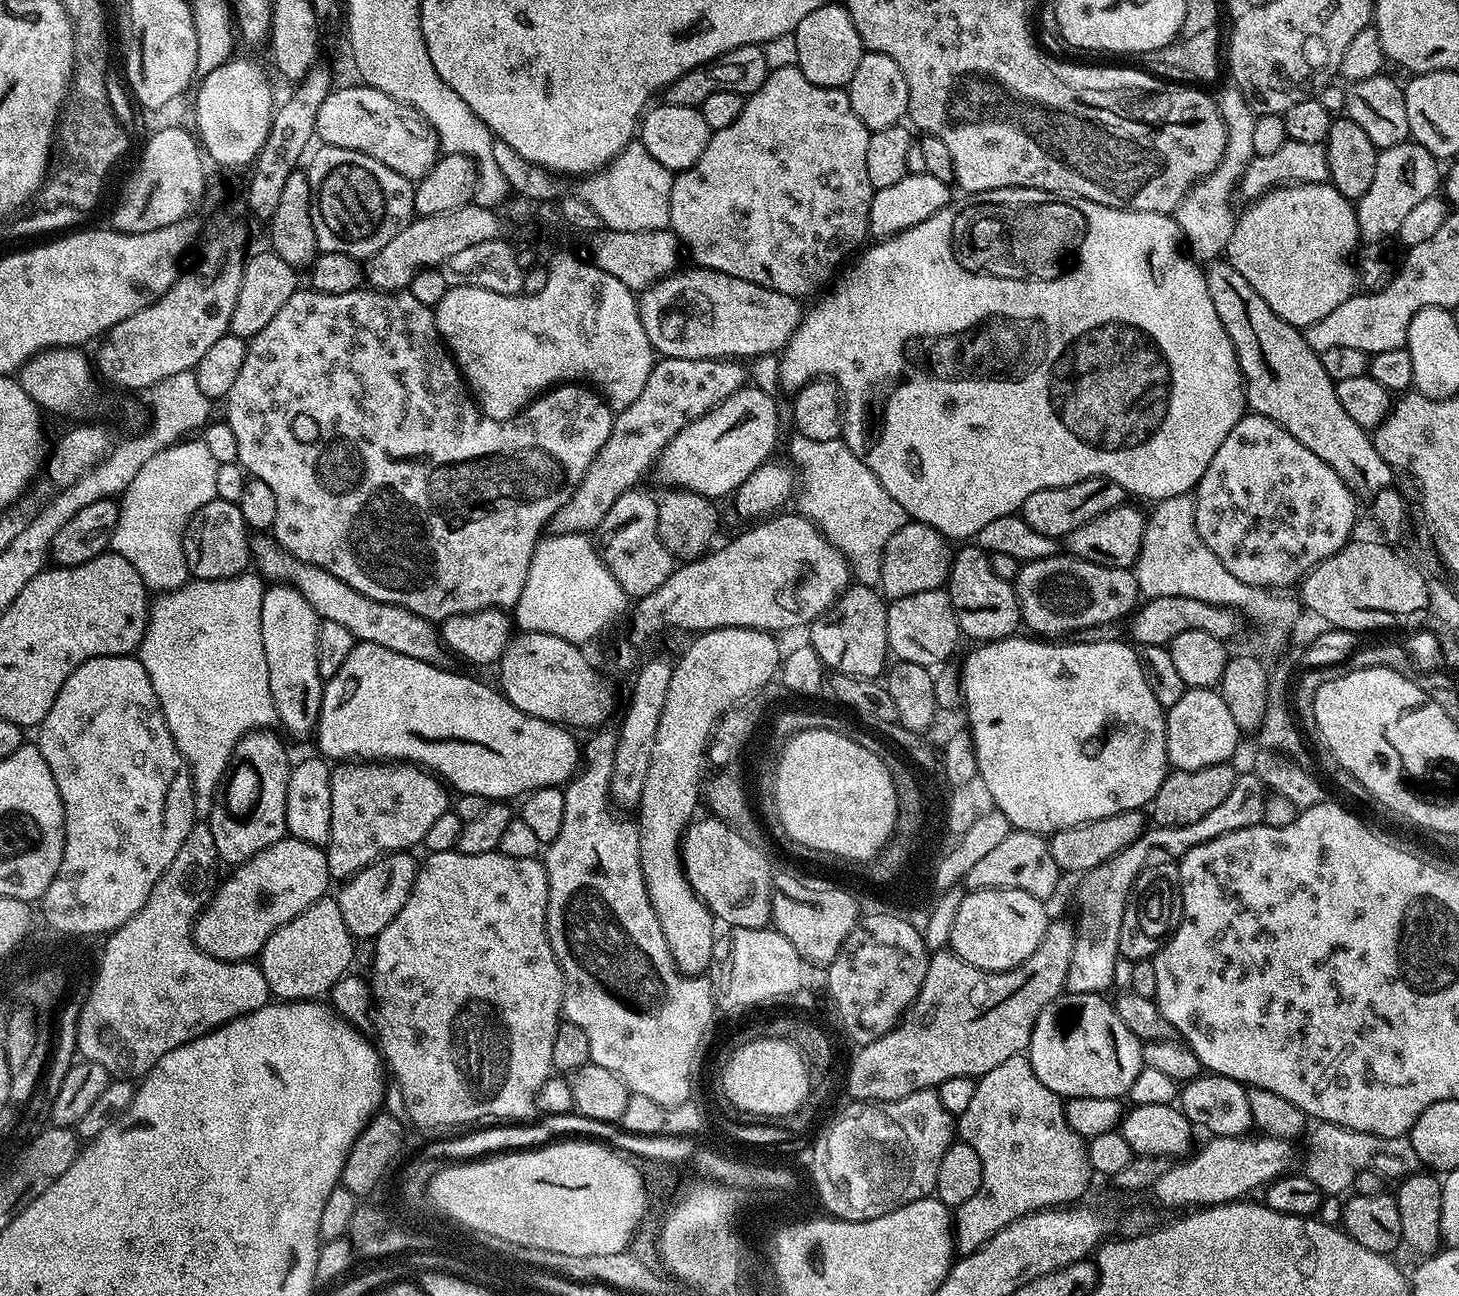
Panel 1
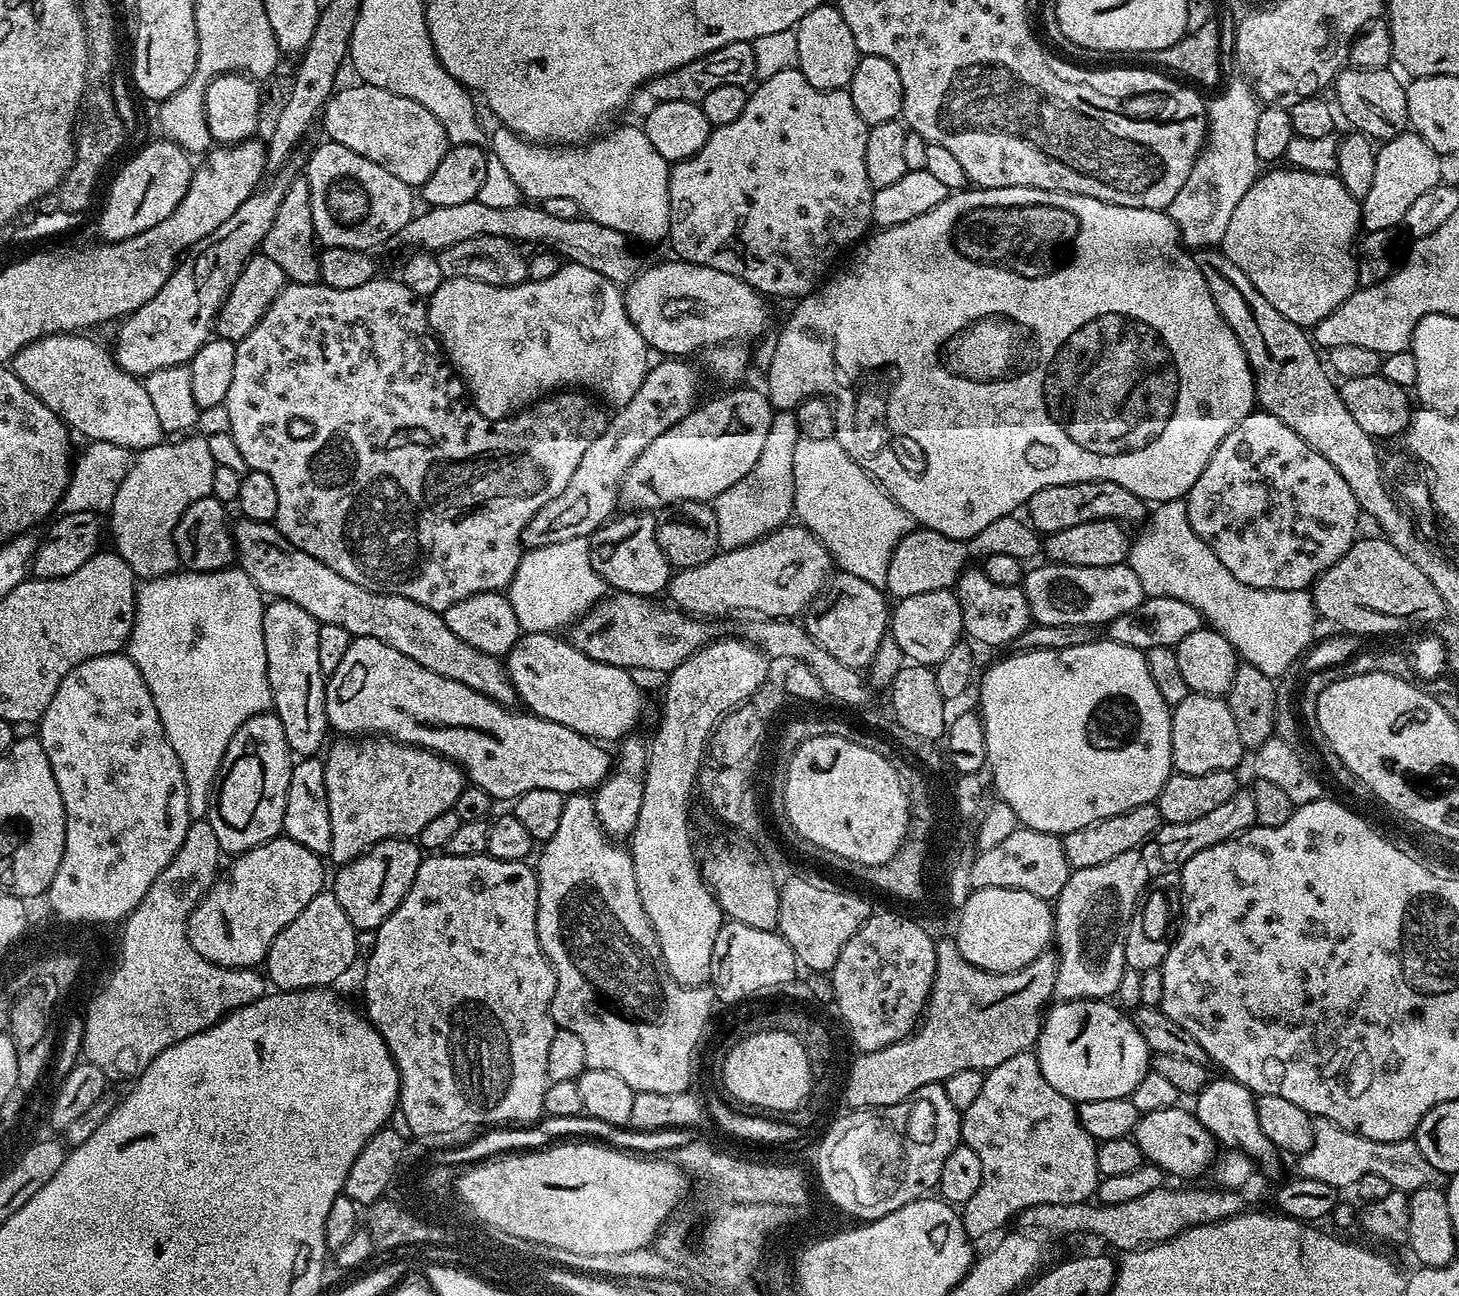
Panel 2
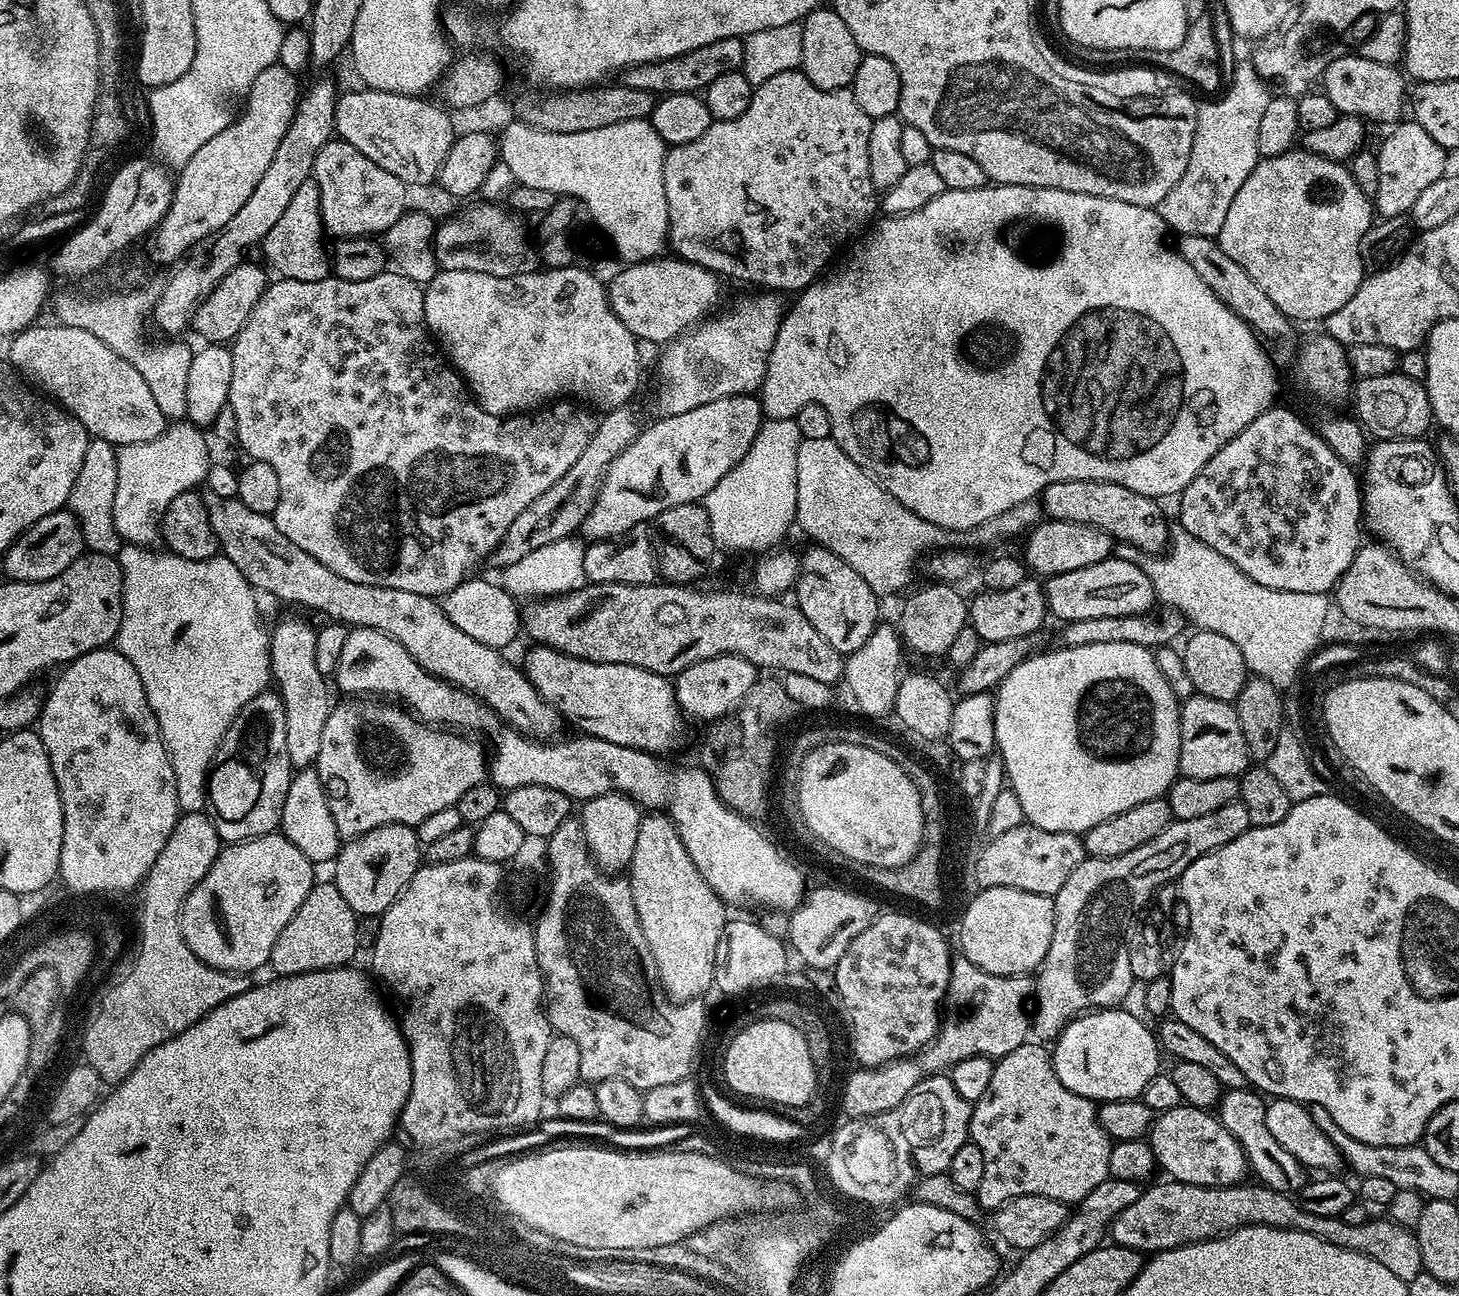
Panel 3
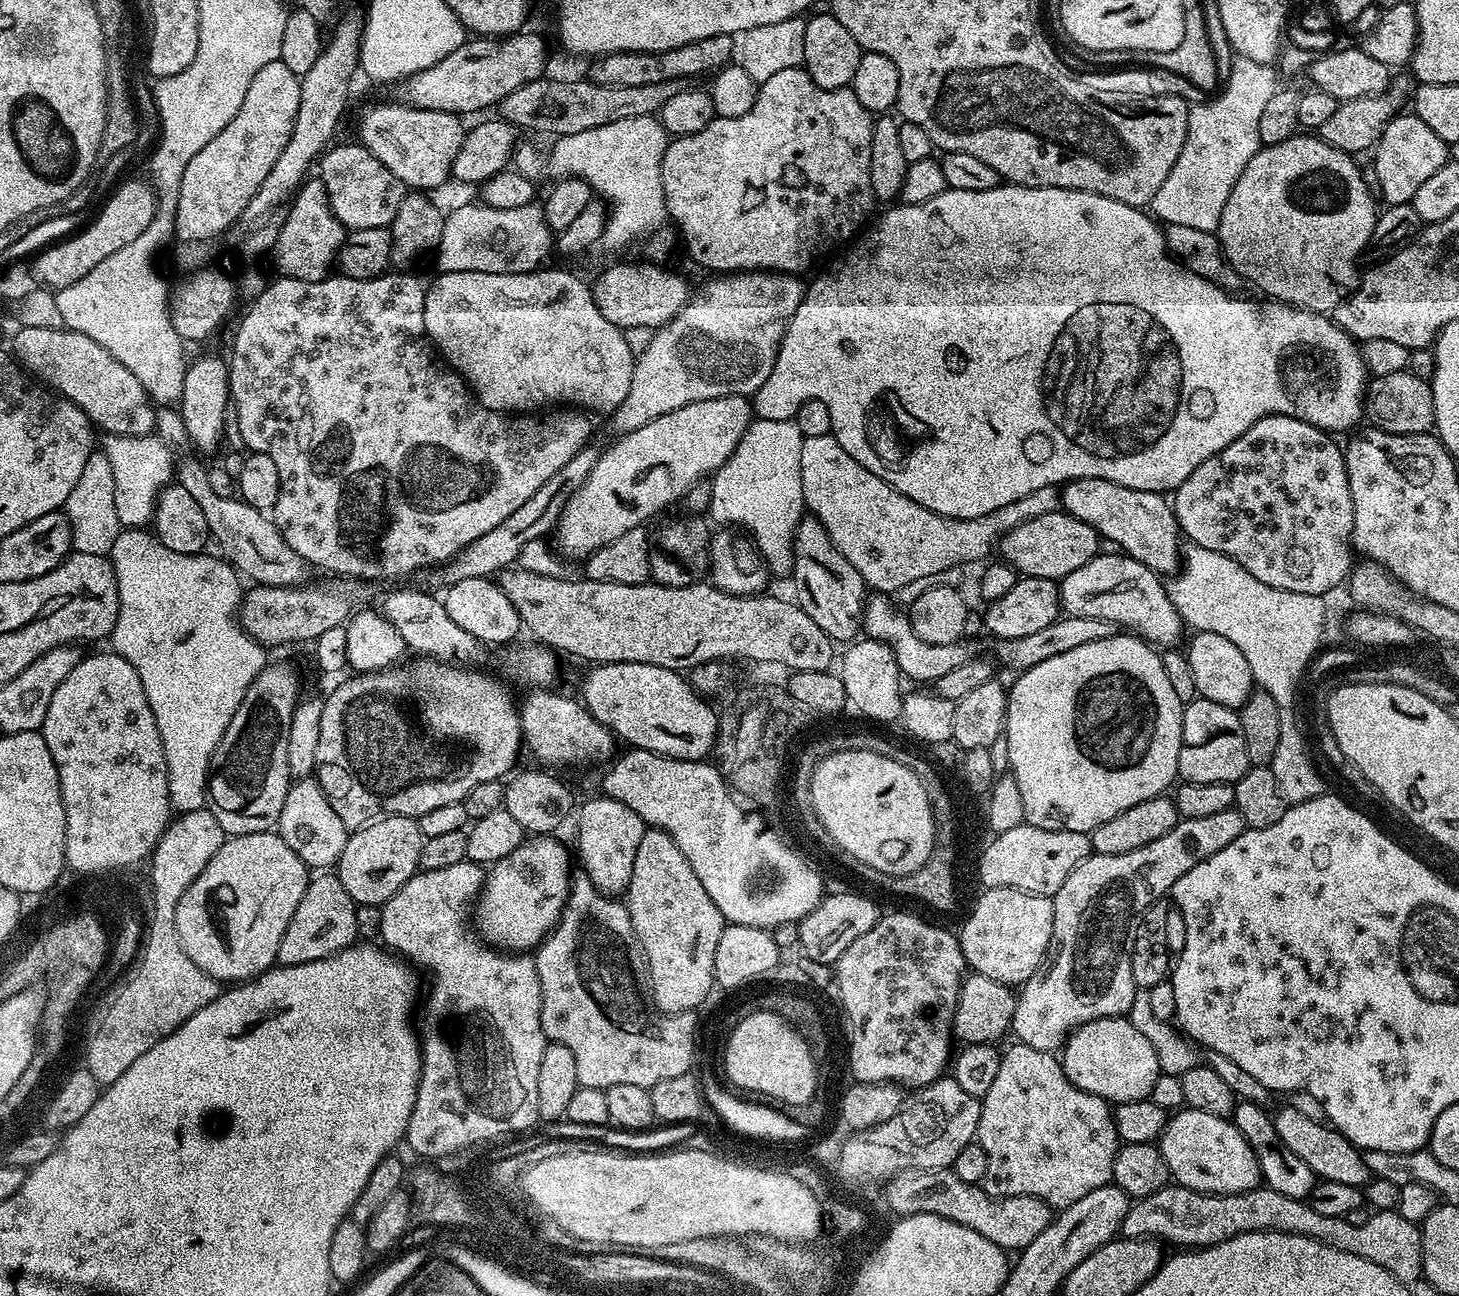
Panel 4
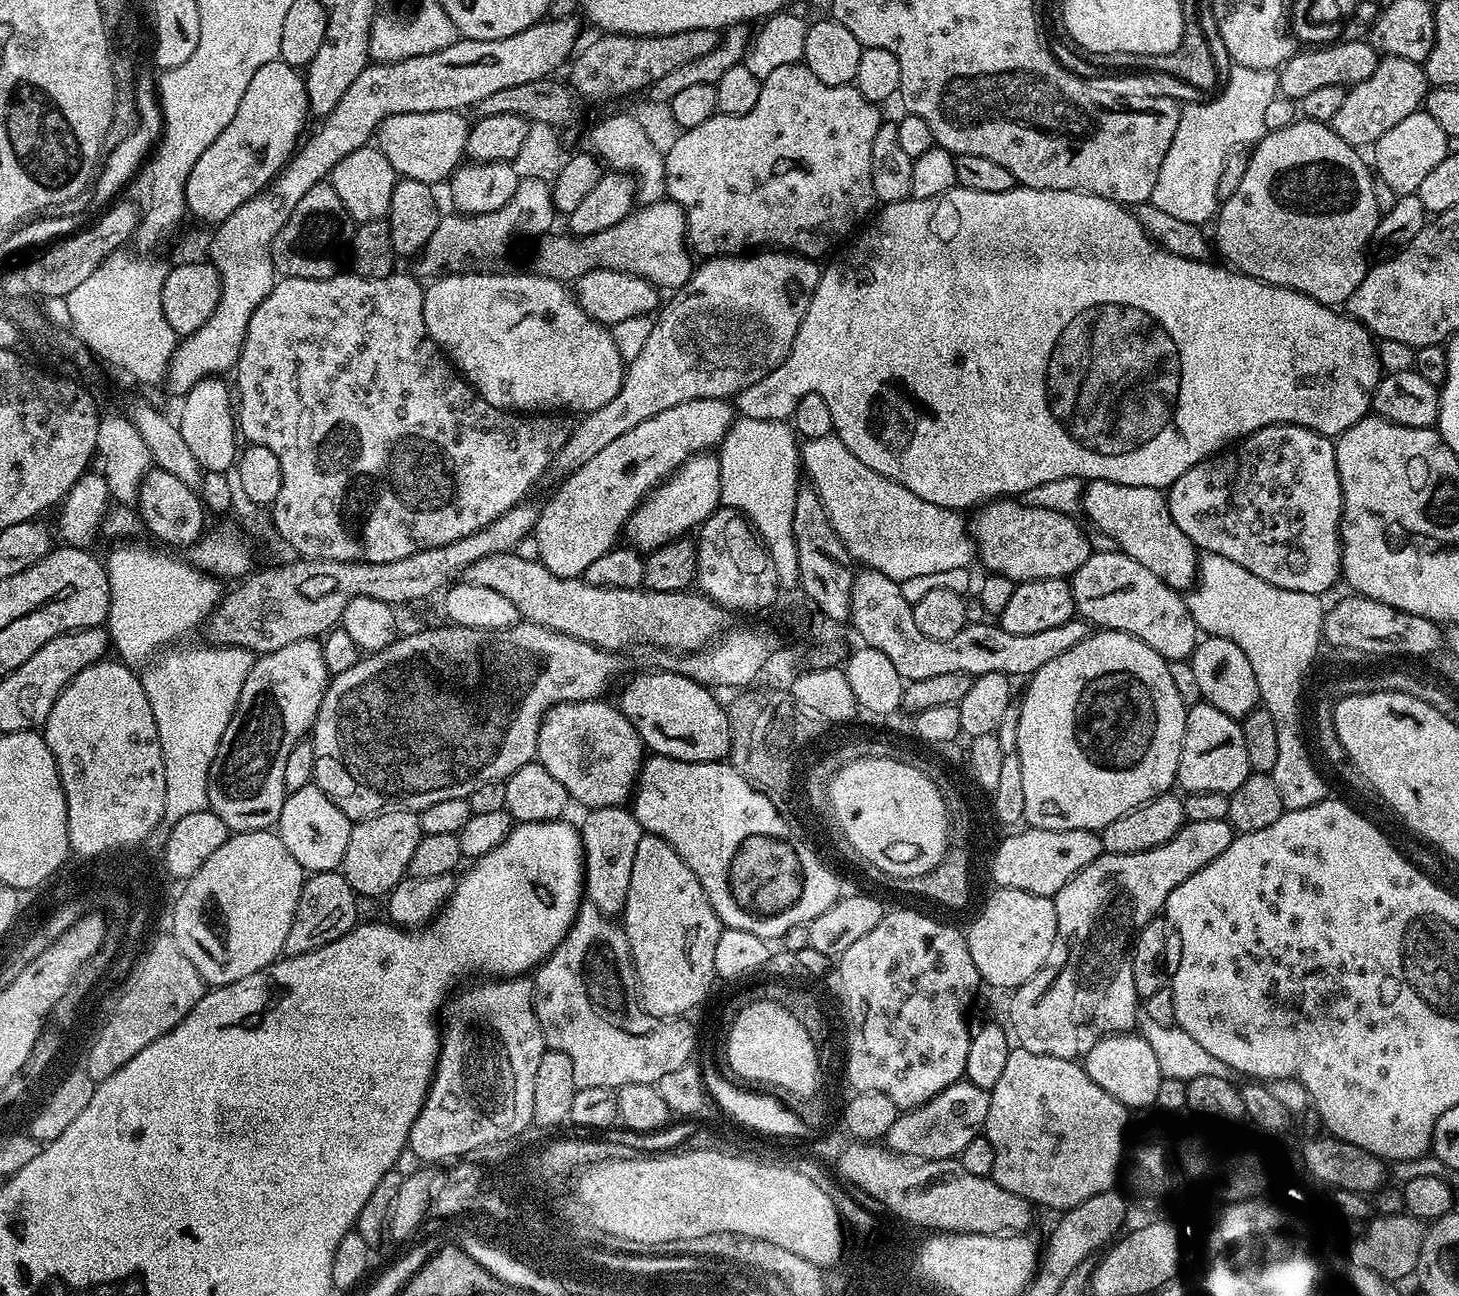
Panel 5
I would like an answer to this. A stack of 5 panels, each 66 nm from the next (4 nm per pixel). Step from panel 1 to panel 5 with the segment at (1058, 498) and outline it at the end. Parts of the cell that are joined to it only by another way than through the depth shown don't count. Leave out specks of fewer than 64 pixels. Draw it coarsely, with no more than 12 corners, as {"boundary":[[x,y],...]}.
{"boundary":[[1090,480],[1095,531],[1158,574],[1195,585],[1198,549],[1161,489]]}

